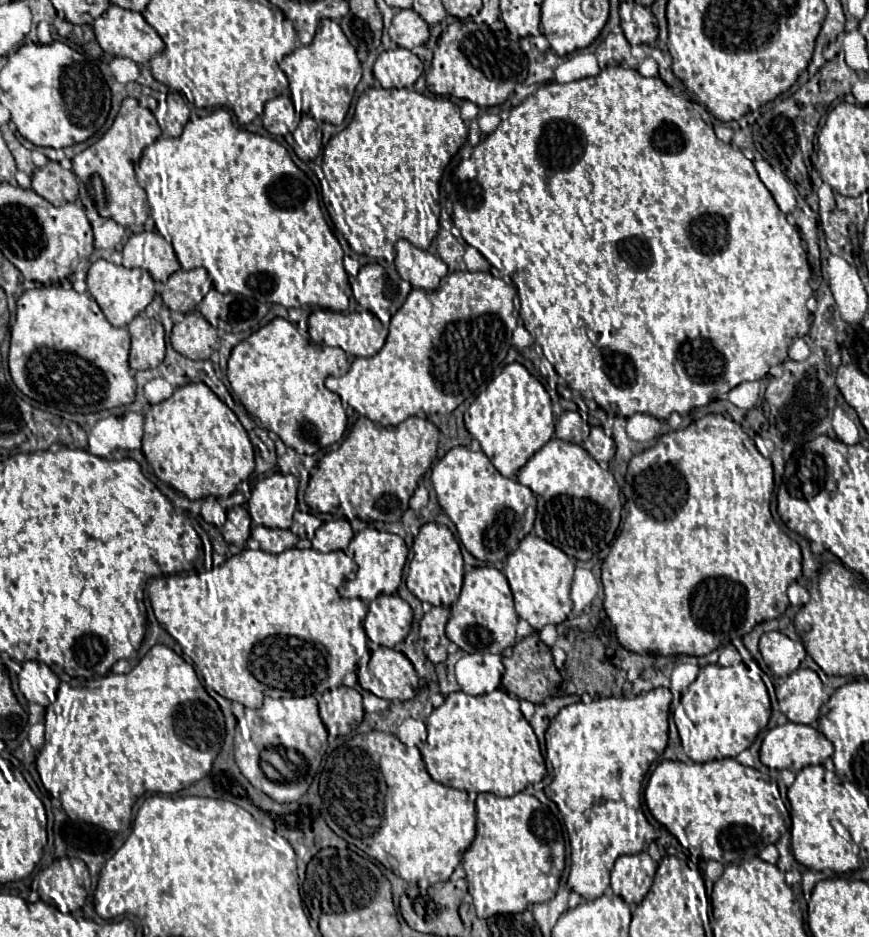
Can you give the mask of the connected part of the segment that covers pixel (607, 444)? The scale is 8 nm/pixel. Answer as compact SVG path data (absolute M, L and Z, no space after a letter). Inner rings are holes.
M593 426L589 438L583 442L583 448L597 460L609 462L615 456L615 442L611 436L605 434L603 426Z

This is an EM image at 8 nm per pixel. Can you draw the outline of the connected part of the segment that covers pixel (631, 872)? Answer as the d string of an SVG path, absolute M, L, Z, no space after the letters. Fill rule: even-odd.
M647 852L623 854L611 870L611 888L627 904L639 904L649 892L657 864Z

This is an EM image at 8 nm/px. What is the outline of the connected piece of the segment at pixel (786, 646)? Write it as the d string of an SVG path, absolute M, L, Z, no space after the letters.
M767 632L759 640L759 650L775 676L787 676L799 668L805 658L805 648L801 642L787 638L781 632Z

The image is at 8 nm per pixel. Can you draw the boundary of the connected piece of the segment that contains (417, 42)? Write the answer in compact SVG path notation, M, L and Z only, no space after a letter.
M399 10L393 16L393 24L389 28L389 36L401 48L415 48L423 46L429 38L429 24L415 12L415 10Z

